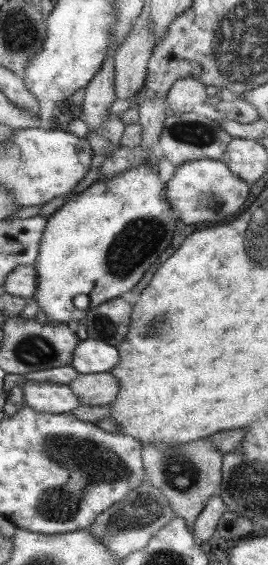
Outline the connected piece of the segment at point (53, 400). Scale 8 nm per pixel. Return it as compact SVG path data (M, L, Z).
M28 382L22 386L22 400L37 413L69 414L77 408L77 396L69 385Z

